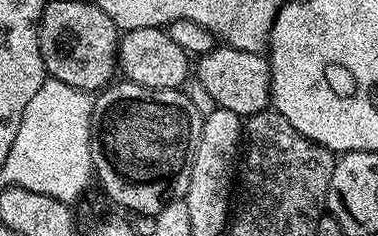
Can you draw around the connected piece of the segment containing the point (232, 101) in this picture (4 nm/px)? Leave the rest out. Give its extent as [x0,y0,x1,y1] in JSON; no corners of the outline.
[195,44,271,116]

